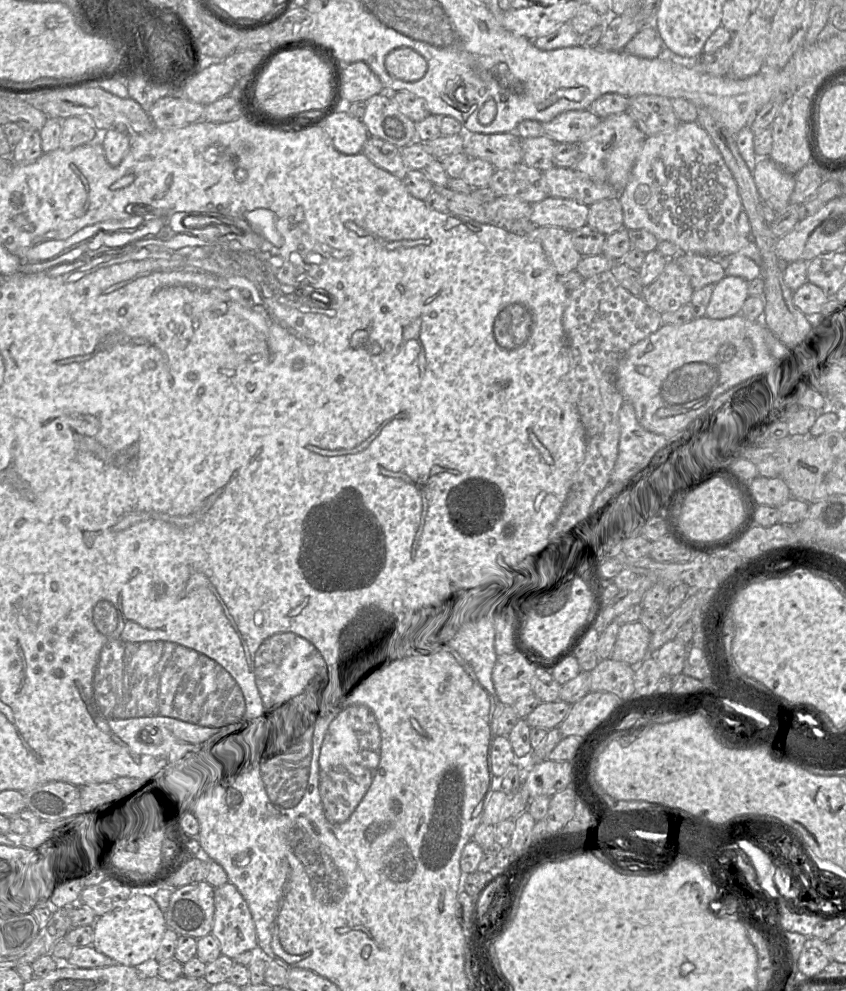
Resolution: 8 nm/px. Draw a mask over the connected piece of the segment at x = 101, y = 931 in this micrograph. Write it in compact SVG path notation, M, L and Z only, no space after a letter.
M137 893L98 917L92 945L118 964L137 967L155 957L167 924L164 912L149 894Z

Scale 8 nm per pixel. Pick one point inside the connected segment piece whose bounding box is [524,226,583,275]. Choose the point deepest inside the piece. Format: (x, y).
(557, 243)

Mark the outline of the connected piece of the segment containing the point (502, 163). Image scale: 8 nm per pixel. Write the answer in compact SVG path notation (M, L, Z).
M514 132L493 134L462 133L463 151L470 158L490 162L495 169L506 169L522 162L522 139Z

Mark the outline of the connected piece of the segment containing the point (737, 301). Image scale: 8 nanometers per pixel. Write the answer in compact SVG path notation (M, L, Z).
M725 275L713 286L705 316L723 319L737 315L747 298L747 281L738 276Z

